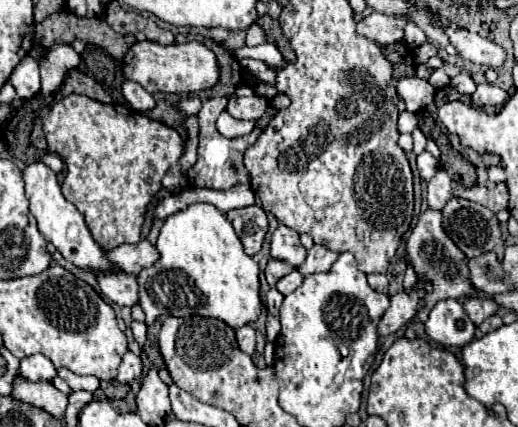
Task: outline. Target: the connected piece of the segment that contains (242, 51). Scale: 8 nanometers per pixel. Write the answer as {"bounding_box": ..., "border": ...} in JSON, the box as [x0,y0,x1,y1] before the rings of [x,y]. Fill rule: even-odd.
{"bounding_box":[234,43,288,71],"border":[[[262,43],[256,47],[244,45],[244,47],[234,49],[234,55],[236,55],[236,59],[258,59],[258,61],[266,63],[266,67],[272,71],[286,69],[286,65],[288,65],[274,43]]]}

